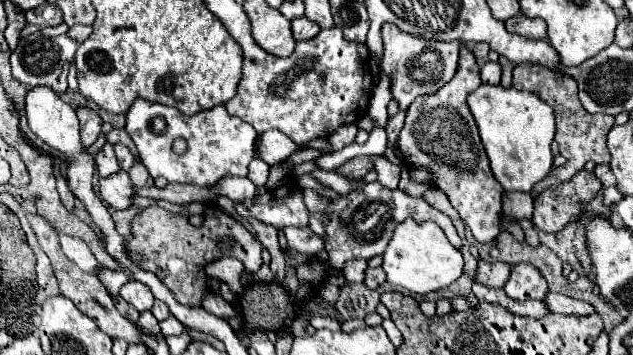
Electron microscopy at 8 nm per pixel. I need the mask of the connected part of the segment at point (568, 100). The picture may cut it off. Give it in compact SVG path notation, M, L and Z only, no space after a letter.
M517 64L513 70L513 88L517 90L529 90L533 94L537 94L543 102L547 102L553 112L555 112L555 122L557 122L557 132L555 132L555 142L559 144L561 156L567 158L567 164L561 166L559 170L551 170L549 176L545 176L539 184L533 186L531 194L537 196L541 190L567 182L569 178L573 178L579 170L583 170L583 166L593 160L595 164L609 164L611 162L611 154L607 152L605 146L605 138L607 132L615 126L615 116L609 114L587 114L587 110L583 110L579 96L577 96L577 82L571 76L557 76L551 70L547 70L545 66L537 66L537 64Z

